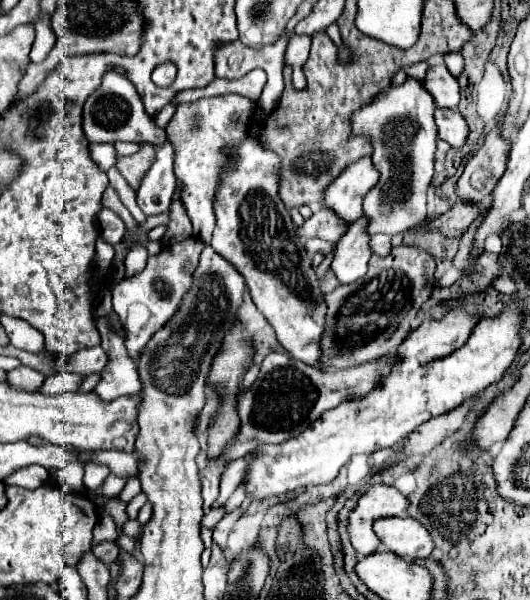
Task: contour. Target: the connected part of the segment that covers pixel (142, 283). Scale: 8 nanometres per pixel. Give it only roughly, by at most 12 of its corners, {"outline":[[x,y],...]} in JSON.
{"outline":[[200,239],[148,257],[118,281],[114,313],[138,359],[190,291]]}

